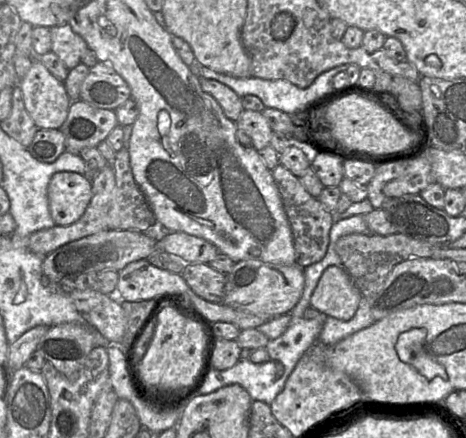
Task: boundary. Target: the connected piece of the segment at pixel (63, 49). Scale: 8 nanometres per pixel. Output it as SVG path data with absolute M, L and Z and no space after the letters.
M60 25L50 28L52 49L68 70L81 63L82 56L89 49L84 39L71 26Z

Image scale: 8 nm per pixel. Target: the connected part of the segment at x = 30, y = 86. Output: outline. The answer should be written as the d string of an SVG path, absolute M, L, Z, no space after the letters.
M37 59L19 81L23 101L38 129L60 129L70 105L65 85Z

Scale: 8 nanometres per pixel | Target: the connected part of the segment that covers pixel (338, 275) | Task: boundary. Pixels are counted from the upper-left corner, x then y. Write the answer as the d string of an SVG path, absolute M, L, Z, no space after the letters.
M327 267L314 289L310 307L327 316L349 321L360 305L362 295L343 267Z

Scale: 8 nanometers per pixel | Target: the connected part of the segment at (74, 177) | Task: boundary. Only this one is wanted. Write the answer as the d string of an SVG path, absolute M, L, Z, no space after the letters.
M76 172L55 173L47 188L51 217L58 226L68 226L84 214L92 198L92 181Z

